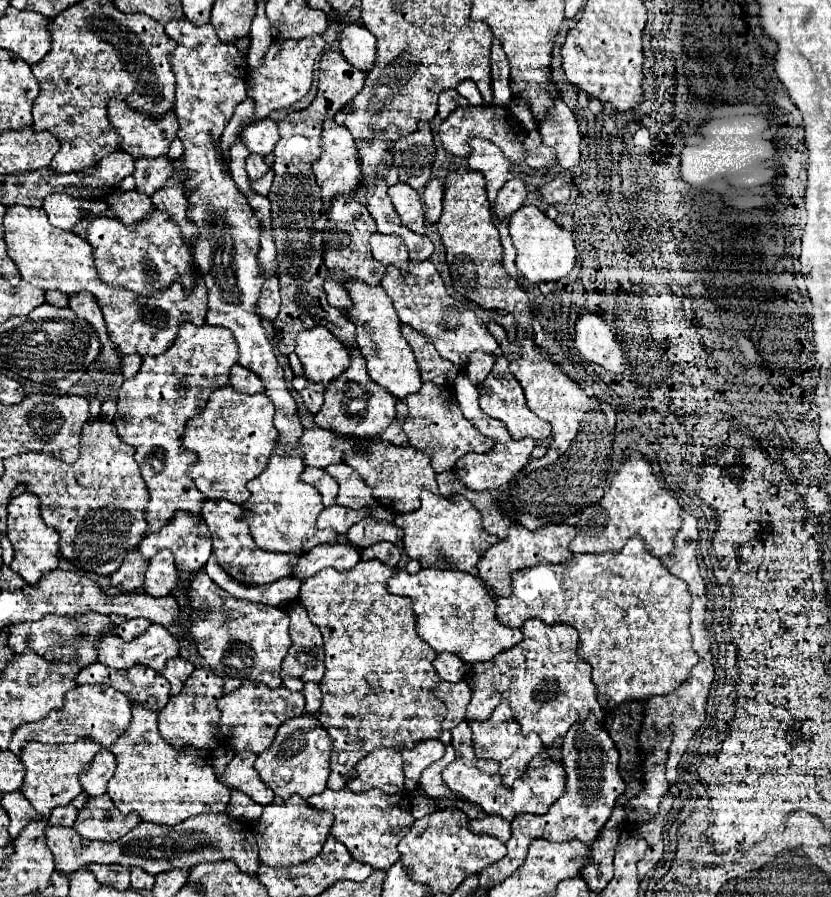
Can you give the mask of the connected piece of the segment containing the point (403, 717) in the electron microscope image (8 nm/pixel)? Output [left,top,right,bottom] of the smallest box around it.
[299,560,445,790]

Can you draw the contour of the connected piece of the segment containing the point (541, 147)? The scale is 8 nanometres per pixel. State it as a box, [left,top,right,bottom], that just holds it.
[525,132,557,170]

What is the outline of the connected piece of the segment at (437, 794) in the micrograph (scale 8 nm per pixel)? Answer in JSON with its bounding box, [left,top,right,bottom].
[421,746,455,800]

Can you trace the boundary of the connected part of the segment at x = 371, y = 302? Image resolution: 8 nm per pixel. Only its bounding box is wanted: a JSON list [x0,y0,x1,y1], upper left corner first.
[343,280,421,400]

